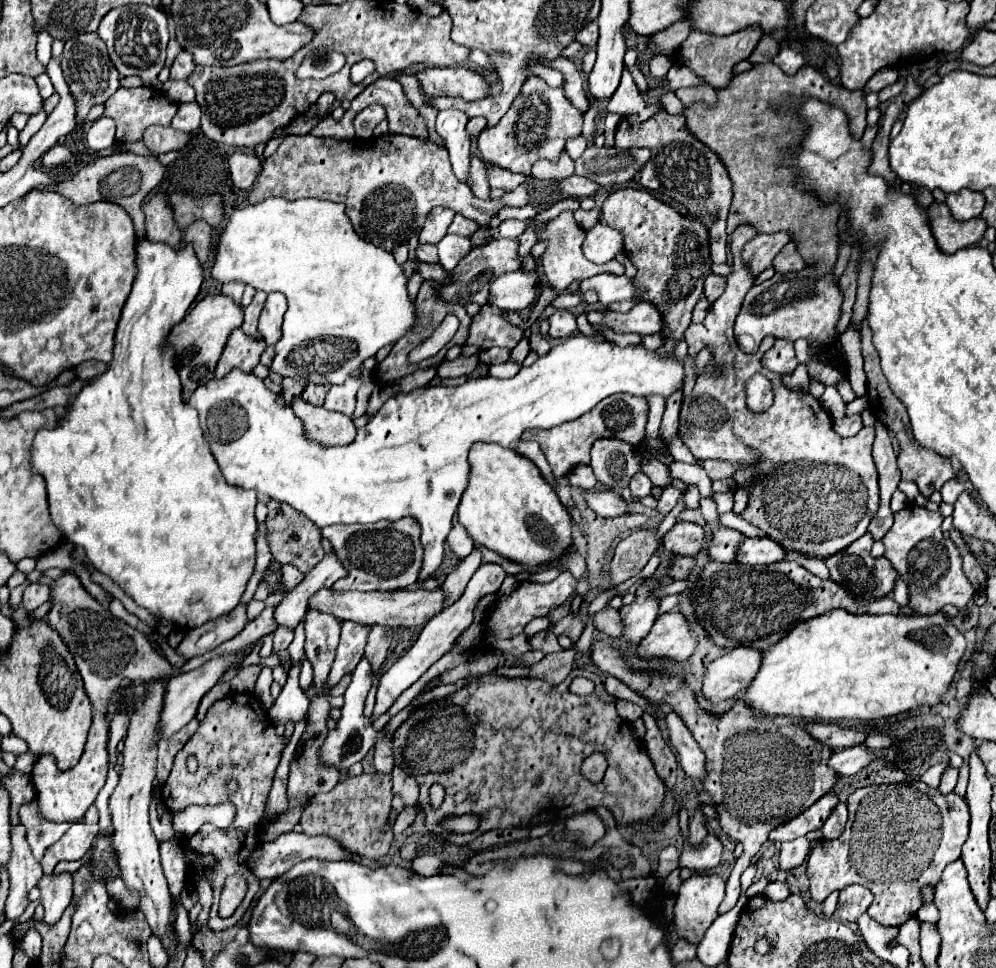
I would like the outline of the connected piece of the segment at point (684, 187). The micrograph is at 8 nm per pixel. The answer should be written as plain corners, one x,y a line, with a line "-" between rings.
664,110
646,122
638,122
636,116
624,116
616,132
616,146
622,150
648,148
652,152
650,158
652,162
658,162
660,170
640,170
634,176
634,182
646,190
666,194
680,202
692,218
704,220
710,234
712,260
716,264
726,262
726,216
732,200
732,182
722,160
686,130
684,118
670,116

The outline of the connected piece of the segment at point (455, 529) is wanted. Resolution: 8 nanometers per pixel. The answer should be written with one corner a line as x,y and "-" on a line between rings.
454,524
454,526
452,526
446,542
448,542
450,550
452,550
458,558
468,556
468,552
472,552
472,548
474,548
474,542
470,540
468,532
466,532
460,524

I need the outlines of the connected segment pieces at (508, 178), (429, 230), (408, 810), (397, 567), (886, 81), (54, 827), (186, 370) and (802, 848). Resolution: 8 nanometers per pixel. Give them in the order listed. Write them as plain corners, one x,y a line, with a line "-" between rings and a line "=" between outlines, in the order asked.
486,164
486,174
488,174
488,184
490,188
502,188
502,190
514,190
516,186
524,184
528,176
522,174
512,174
502,168
494,168
494,164
=
434,208
428,218
426,218
426,224
420,232
420,244
438,244
446,232
448,232
448,226
452,224
452,210
448,208
=
416,803
414,806
405,807
404,810
398,815
394,825
392,826
393,834
399,835
404,832
416,819
419,811
419,806
=
400,518
396,522
374,522
374,524
334,524
326,526
322,530
324,538
330,540
334,546
334,552
338,554
340,562
348,570
348,578
338,580
332,588
334,590
398,590
414,584
420,574
420,564
422,564
422,544
420,544
420,524
414,518
=
886,67
880,69
864,86
863,90
866,94
870,92
879,92
884,87
893,84
898,79
898,70
894,67
=
24,804
24,806
20,806
20,822
26,826
26,830
28,830
28,844
30,844
30,848
32,848
32,854
34,854
34,858
36,860
40,860
42,858
42,854
44,854
44,850
50,846
50,844
54,844
54,842
58,842
64,834
66,834
66,830
72,826
72,824
56,824
56,822
44,822
42,818
40,818
40,814
38,814
38,808
36,808
36,804
32,806
32,804
=
216,294
216,296
206,296
204,300
200,300
186,314
186,318
172,328
168,340
176,348
176,360
182,360
182,370
178,372
184,386
182,390
184,398
188,398
200,384
206,384
208,380
214,378
214,370
222,356
228,336
232,334
232,330
240,328
242,322
244,322
242,306
238,306
234,300
230,300
224,294
=
806,836
796,838
792,842
784,842
780,848
780,870
792,870
800,866
810,852
810,842

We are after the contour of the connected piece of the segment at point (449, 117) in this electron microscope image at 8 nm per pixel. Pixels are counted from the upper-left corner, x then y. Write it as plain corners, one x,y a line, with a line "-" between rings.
442,110
436,118
436,132
444,138
444,146
450,152
450,162
458,180
466,182
470,168
470,134
466,132
468,116
462,110

